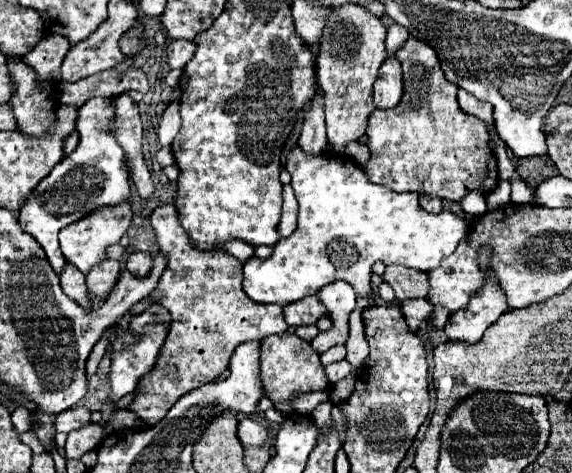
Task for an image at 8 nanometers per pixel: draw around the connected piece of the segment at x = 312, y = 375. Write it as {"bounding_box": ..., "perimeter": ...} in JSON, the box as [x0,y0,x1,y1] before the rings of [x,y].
{"bounding_box":[260,332,330,412],"perimeter":[[[284,332],[282,336],[264,338],[262,348],[260,348],[260,366],[262,366],[264,392],[282,412],[284,412],[284,402],[288,404],[290,398],[296,394],[316,392],[316,390],[328,392],[330,382],[326,378],[326,372],[324,372],[324,366],[320,364],[318,354],[306,340],[298,338],[296,334]]]}

